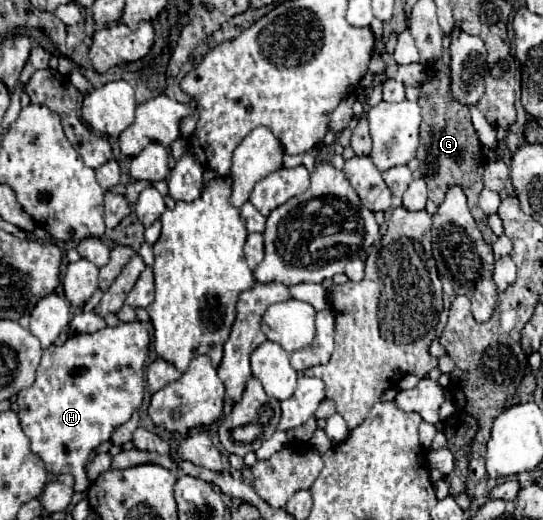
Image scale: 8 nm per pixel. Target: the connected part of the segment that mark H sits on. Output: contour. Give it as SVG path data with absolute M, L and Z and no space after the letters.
M139 321L121 323L119 327L105 327L91 335L81 335L81 333L71 335L63 345L59 347L51 345L49 349L45 349L43 359L37 367L37 379L33 387L27 387L17 395L19 419L25 435L31 441L31 451L43 459L45 469L49 473L73 475L75 477L73 489L77 493L87 491L89 487L85 465L93 449L97 449L103 441L109 441L113 429L125 423L143 401L143 391L145 391L143 369L145 369L149 343L151 343L151 337Z

